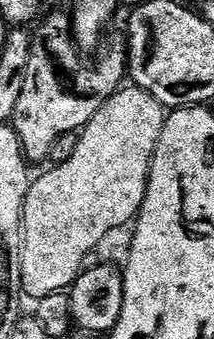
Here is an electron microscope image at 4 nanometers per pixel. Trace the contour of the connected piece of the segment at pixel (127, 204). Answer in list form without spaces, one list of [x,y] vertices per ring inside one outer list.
[[[123,86],[118,93],[103,99],[102,109],[81,129],[75,154],[63,164],[54,164],[42,177],[31,183],[22,207],[22,249],[20,274],[22,290],[27,297],[41,298],[48,294],[66,292],[84,271],[90,251],[109,232],[122,228],[138,215],[144,202],[150,163],[164,130],[168,112],[152,94],[137,86]]]

